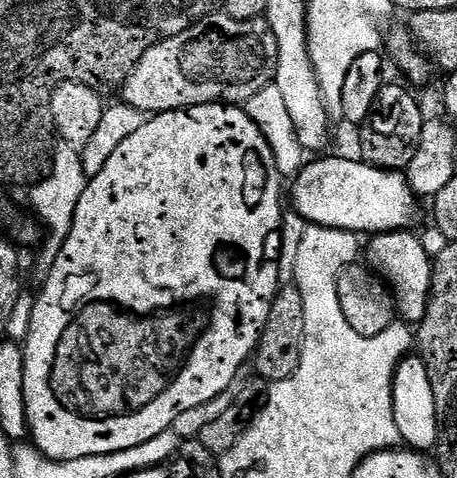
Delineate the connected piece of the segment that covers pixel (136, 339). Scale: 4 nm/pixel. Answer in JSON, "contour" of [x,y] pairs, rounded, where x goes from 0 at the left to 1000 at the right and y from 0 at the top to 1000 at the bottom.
{"contour":[[[460,213],[453,222],[416,222],[409,230],[370,230],[357,238],[335,241],[315,262],[245,326],[236,326],[236,343],[219,351],[219,360],[206,372],[190,379],[182,410],[166,433],[166,452],[158,460],[158,485],[149,485],[149,502],[131,519],[131,536],[123,536],[123,552],[105,569],[105,577],[90,592],[92,609],[83,615],[83,626],[72,626],[66,642],[66,692],[53,718],[57,751],[53,753],[53,845],[61,862],[61,887],[66,889],[63,914],[72,931],[81,933],[83,944],[101,958],[116,960],[118,967],[147,967],[149,962],[175,962],[193,954],[228,954],[230,950],[252,950],[271,946],[280,937],[298,937],[341,912],[365,906],[379,893],[385,870],[394,862],[411,862],[411,854],[438,854],[438,845],[455,845],[473,828],[497,822],[514,805],[512,789],[530,774],[530,764],[549,755],[551,743],[565,730],[565,705],[573,701],[578,678],[586,678],[586,653],[595,653],[595,628],[604,619],[611,603],[608,586],[608,527],[613,515],[611,483],[617,477],[617,406],[621,414],[619,374],[613,370],[604,351],[604,335],[595,326],[595,310],[586,310],[586,293],[578,293],[578,276],[560,268],[560,259],[538,241],[536,228],[521,218],[488,218],[481,213]]]}

